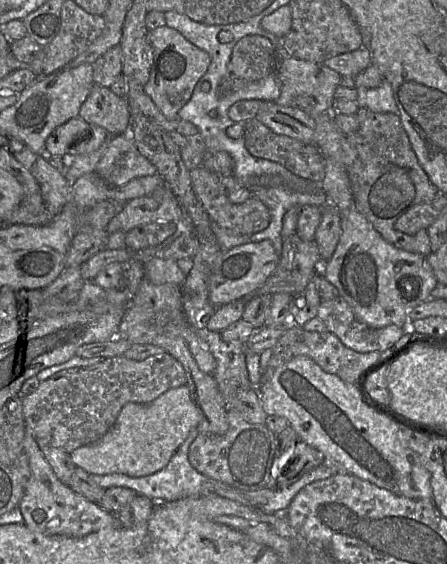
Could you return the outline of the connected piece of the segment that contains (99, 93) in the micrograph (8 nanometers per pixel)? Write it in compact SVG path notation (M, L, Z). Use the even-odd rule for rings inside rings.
M96 83L81 105L78 116L89 125L104 128L112 136L127 134L131 127L131 111L127 98Z

